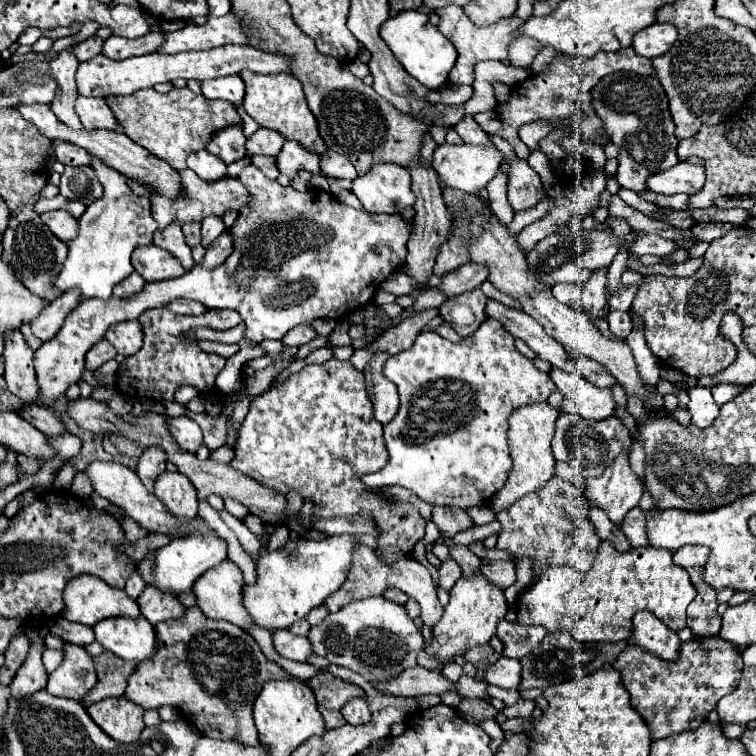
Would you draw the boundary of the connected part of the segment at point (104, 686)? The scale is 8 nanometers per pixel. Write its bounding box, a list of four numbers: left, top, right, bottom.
[81,652,135,708]

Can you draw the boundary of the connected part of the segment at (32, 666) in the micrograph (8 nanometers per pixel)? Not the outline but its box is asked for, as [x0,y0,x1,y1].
[9,630,47,698]

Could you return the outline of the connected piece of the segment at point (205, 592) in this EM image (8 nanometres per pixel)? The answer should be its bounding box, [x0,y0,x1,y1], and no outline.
[195,558,255,630]

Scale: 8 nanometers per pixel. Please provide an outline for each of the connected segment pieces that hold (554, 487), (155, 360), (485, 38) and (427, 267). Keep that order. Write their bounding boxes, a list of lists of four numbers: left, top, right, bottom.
[[496,476,601,580],[119,306,243,402],[437,6,523,84],[407,134,451,288]]

